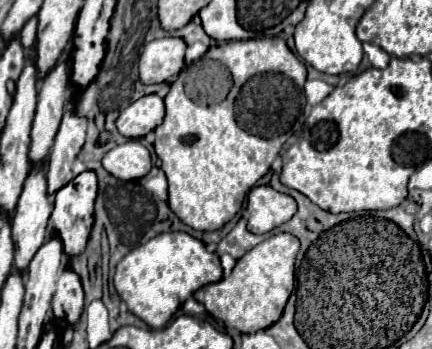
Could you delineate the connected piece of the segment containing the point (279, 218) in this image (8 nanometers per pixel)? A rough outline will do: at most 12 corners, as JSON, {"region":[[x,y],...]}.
{"region":[[270,185],[248,195],[248,229],[268,233],[296,213]]}

